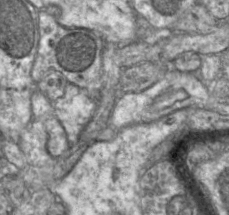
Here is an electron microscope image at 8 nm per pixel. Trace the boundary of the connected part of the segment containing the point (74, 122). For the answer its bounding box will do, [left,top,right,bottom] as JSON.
[53,83,97,146]

